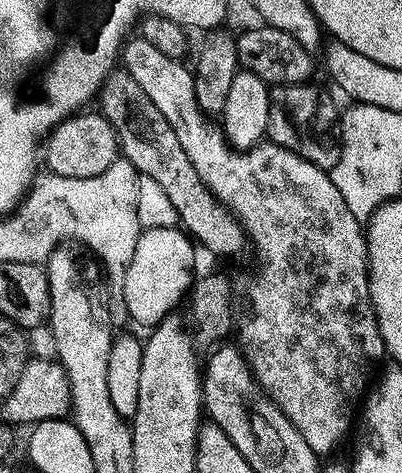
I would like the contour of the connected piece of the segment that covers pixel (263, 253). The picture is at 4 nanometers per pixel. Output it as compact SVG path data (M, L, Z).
M142 37L130 38L124 44L121 52L122 70L130 73L133 81L137 81L137 85L141 85L141 89L145 89L149 101L153 101L153 105L157 105L157 109L161 109L165 121L169 121L169 125L173 125L177 138L181 140L181 146L185 149L185 154L189 156L189 161L193 161L193 169L197 169L197 177L201 177L201 181L214 193L216 199L238 219L247 233L253 251L255 247L255 255L259 258L259 268L256 269L255 275L248 277L243 291L241 287L241 310L237 315L238 346L246 355L247 363L251 366L251 373L263 386L264 393L277 404L281 413L285 413L285 417L289 417L289 421L295 426L297 433L301 433L301 437L305 437L305 445L309 445L309 449L313 449L316 455L326 457L330 451L337 450L339 442L346 437L347 430L351 427L351 418L354 415L356 418L357 408L364 396L368 394L369 384L380 366L379 358L384 358L385 355L381 329L375 316L375 306L371 300L371 273L367 265L367 236L364 224L353 215L352 210L345 203L345 198L341 197L340 190L331 180L330 174L322 171L317 165L313 165L313 161L305 161L305 157L270 141L260 141L254 147L246 149L232 147L223 133L222 126L204 115L203 110L197 105L195 77L192 68L190 66L187 68L185 64L186 62L178 59L166 57L161 49L154 48L149 41L145 41Z

